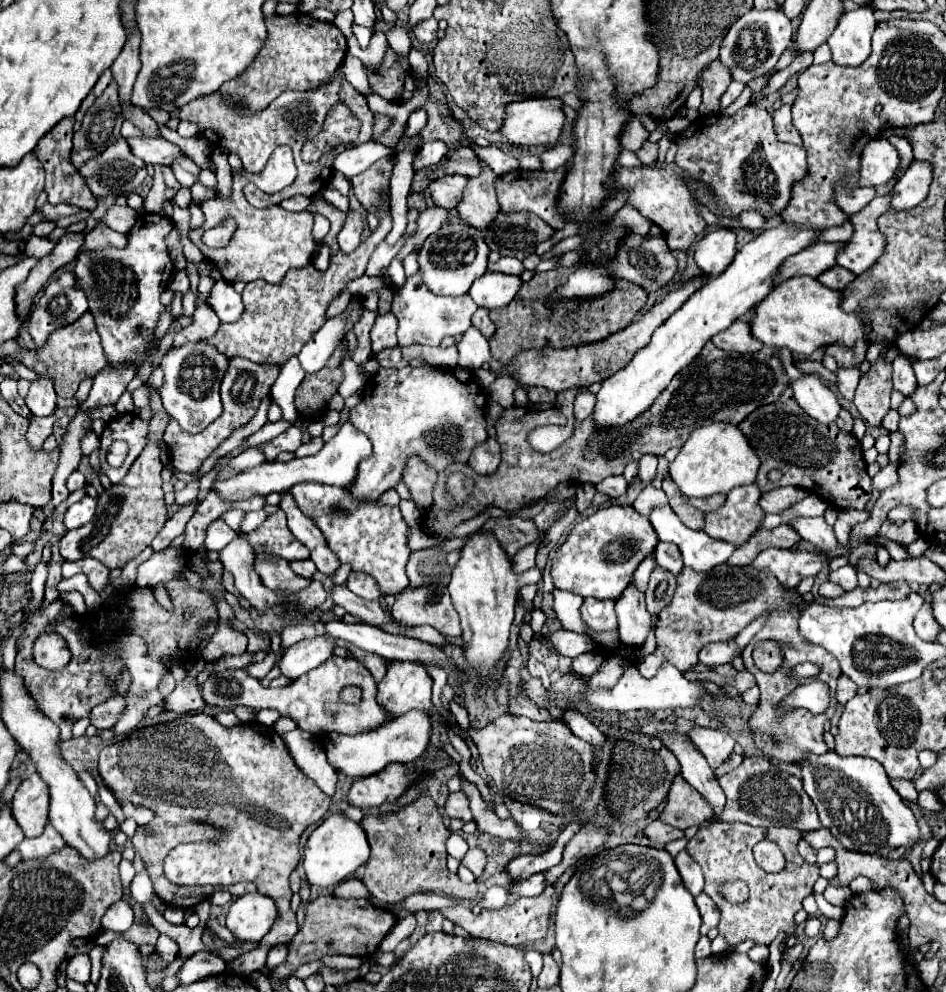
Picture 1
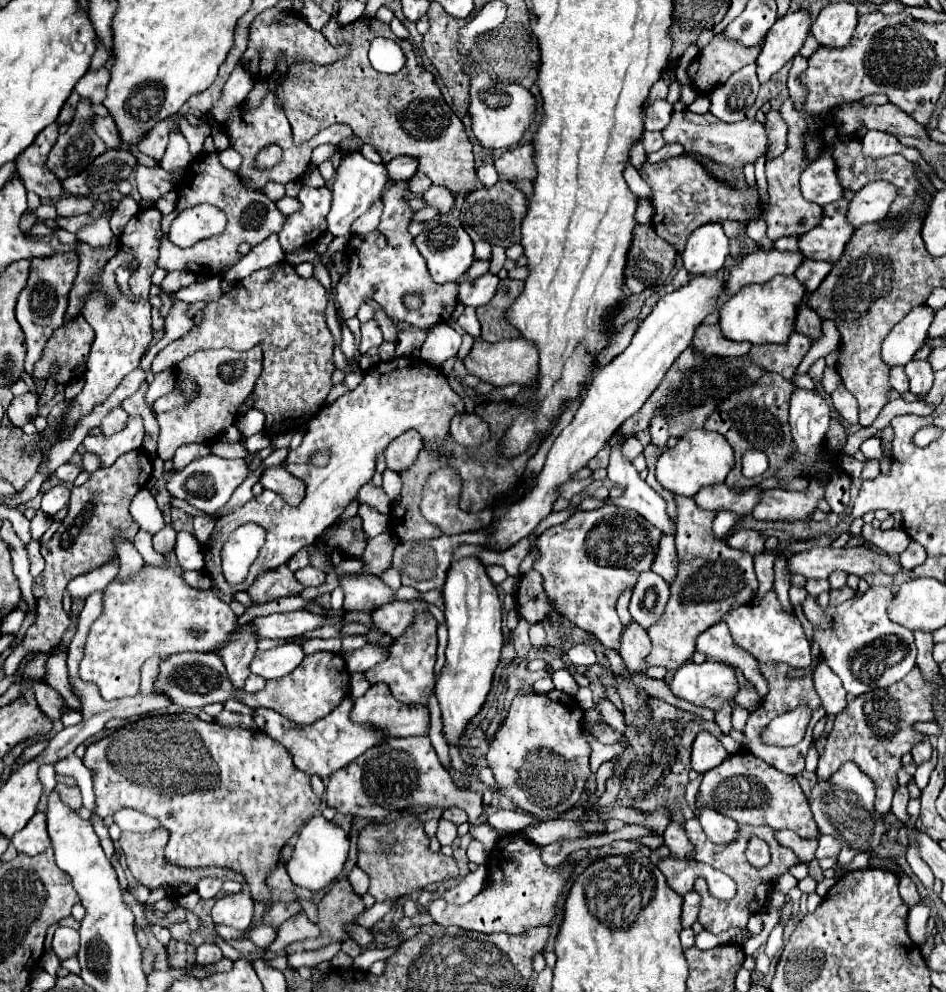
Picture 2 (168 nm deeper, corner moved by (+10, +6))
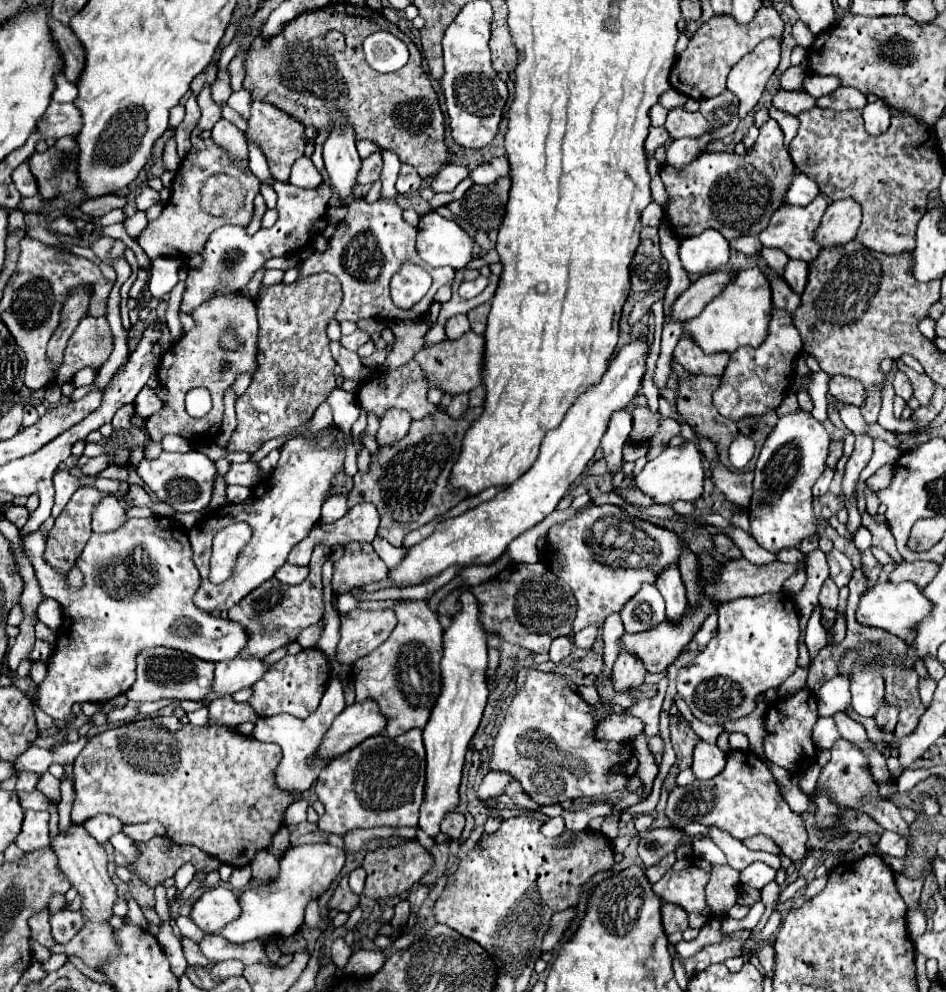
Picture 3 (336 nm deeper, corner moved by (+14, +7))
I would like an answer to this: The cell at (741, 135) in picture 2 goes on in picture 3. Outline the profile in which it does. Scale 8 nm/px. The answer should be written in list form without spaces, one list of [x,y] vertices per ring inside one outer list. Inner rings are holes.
[[[676,107],[668,111],[668,119],[664,123],[672,139],[682,139],[682,137],[698,137],[704,135],[706,131],[712,131],[710,123],[702,117],[702,113],[688,113],[684,107]]]

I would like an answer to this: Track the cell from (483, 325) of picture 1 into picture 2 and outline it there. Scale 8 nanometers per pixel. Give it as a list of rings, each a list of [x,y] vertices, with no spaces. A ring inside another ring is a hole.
[[[466,306],[464,312],[458,316],[456,322],[458,322],[458,326],[460,326],[464,332],[468,332],[472,338],[478,338],[478,336],[480,336],[480,322],[478,322],[478,318],[476,318],[474,308]]]

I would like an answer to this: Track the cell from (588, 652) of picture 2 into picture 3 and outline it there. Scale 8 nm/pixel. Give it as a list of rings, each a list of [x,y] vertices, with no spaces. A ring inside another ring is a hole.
[[[586,627],[586,629],[578,631],[578,633],[574,633],[572,643],[578,649],[592,649],[592,643],[594,643],[596,635],[598,635],[598,627]]]

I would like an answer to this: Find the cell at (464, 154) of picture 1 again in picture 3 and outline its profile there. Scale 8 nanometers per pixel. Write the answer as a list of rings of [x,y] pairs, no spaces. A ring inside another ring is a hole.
[[[372,153],[368,159],[362,161],[358,183],[362,183],[362,185],[376,183],[378,177],[380,177],[380,173],[382,173],[382,155],[380,153]]]

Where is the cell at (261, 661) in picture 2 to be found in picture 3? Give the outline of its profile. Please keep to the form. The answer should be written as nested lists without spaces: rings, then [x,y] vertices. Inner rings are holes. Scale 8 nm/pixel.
[[[234,657],[224,663],[218,663],[214,671],[214,691],[204,699],[204,703],[210,703],[220,695],[232,695],[242,687],[254,685],[258,679],[266,675],[268,669],[270,665],[266,665],[262,659]]]

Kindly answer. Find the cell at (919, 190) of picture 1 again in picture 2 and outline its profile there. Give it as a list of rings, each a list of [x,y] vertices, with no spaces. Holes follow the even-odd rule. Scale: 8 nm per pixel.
[[[884,180],[870,182],[862,190],[858,190],[850,200],[846,220],[854,228],[878,222],[882,220],[882,216],[886,216],[886,208],[892,204],[892,200],[894,200],[892,184],[886,184]]]

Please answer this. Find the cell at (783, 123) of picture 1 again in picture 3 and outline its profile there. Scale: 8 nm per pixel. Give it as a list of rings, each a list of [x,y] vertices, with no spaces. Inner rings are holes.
[[[774,119],[760,127],[760,137],[746,155],[702,153],[690,167],[674,171],[662,167],[662,181],[668,191],[668,225],[676,237],[700,235],[704,229],[718,229],[728,241],[742,235],[762,233],[774,211],[782,205],[794,163],[784,149],[784,135]]]

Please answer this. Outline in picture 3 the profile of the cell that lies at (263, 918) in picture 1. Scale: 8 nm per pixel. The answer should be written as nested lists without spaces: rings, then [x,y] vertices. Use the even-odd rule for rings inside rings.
[[[214,887],[206,891],[196,905],[192,907],[190,919],[202,927],[204,931],[218,933],[226,923],[232,923],[232,919],[238,919],[240,915],[240,903],[238,897],[228,887]]]

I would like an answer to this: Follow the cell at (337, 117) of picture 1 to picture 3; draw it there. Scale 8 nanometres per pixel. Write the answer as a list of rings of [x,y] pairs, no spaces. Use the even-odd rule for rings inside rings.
[[[332,3],[326,9],[320,11],[308,11],[296,19],[292,19],[284,31],[270,39],[264,41],[262,37],[256,37],[248,57],[246,57],[246,79],[244,79],[244,87],[250,89],[254,93],[254,99],[266,101],[276,105],[278,109],[286,111],[290,117],[298,119],[302,125],[312,125],[316,127],[316,131],[330,131],[332,125],[332,111],[342,111],[344,119],[348,125],[352,125],[356,141],[360,139],[370,139],[372,143],[376,143],[380,147],[380,151],[394,151],[402,163],[412,165],[422,179],[432,177],[434,171],[440,171],[442,165],[452,161],[452,151],[446,145],[446,125],[444,125],[444,115],[438,103],[438,95],[428,79],[428,73],[422,69],[422,55],[418,51],[418,47],[390,21],[386,21],[380,11],[374,11],[370,7],[356,7],[350,3]],[[330,29],[342,31],[346,35],[346,51],[344,53],[336,53],[332,49],[328,49],[322,41],[322,35]],[[374,31],[390,31],[392,35],[396,35],[402,41],[408,41],[408,49],[410,49],[410,59],[408,63],[400,69],[394,71],[390,75],[380,75],[378,71],[374,71],[366,61],[364,61],[364,51],[362,51],[362,43],[364,39],[374,33]]]

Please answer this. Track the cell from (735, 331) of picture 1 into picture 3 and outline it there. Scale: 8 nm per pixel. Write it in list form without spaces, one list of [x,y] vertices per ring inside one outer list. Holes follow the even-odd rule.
[[[684,335],[678,343],[678,347],[674,349],[674,359],[678,359],[678,363],[690,373],[696,373],[696,375],[722,375],[724,369],[726,369],[728,359],[730,359],[730,353],[706,355],[690,339],[690,335]]]

